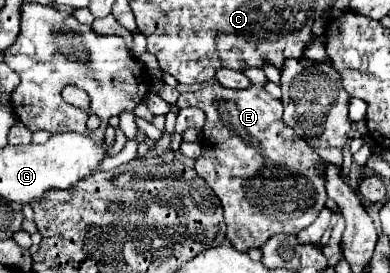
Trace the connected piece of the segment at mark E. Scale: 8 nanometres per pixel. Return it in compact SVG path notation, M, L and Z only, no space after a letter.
M208 83L202 89L198 89L196 93L182 93L178 97L176 105L180 109L184 109L184 107L198 107L198 109L202 109L206 113L206 123L202 127L202 155L200 155L200 159L196 159L196 167L194 169L212 187L216 197L222 201L224 219L226 219L226 237L228 237L228 241L232 243L234 249L246 253L252 247L262 247L262 243L266 243L266 239L270 239L274 235L280 235L280 233L298 235L304 227L314 223L314 219L324 209L324 203L328 199L326 197L326 181L324 181L326 179L326 161L318 153L314 153L314 149L302 137L294 135L294 131L288 125L284 125L284 121L282 121L282 101L280 99L274 99L272 95L268 95L264 89L260 89L256 85L250 85L248 89L236 91L236 89L226 89L220 83Z

